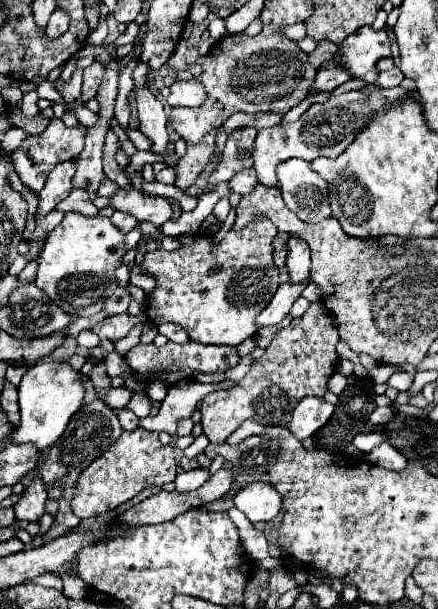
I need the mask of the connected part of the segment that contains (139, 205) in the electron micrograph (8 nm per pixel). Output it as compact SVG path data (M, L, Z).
M134 187L114 193L110 197L110 207L136 217L138 221L150 221L156 227L162 227L172 217L172 205L164 197L148 197Z

